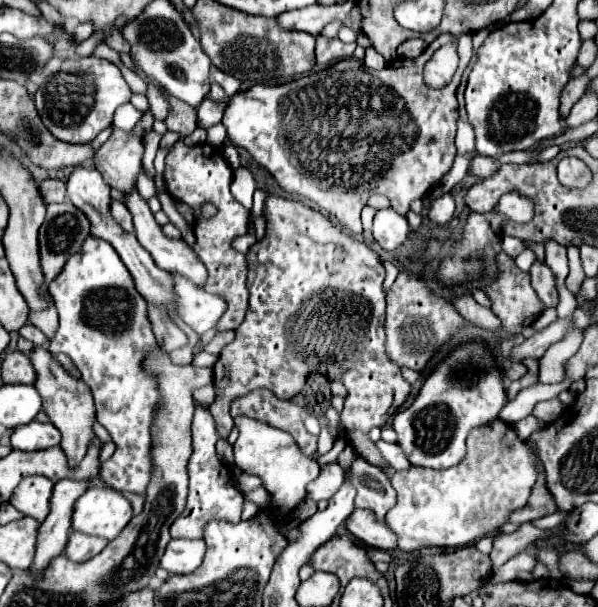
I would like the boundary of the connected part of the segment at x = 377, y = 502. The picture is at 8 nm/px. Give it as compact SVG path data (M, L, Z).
M358 457L350 471L350 481L358 491L356 507L370 509L378 521L384 521L384 515L396 503L396 491L390 485L390 479L378 467Z

